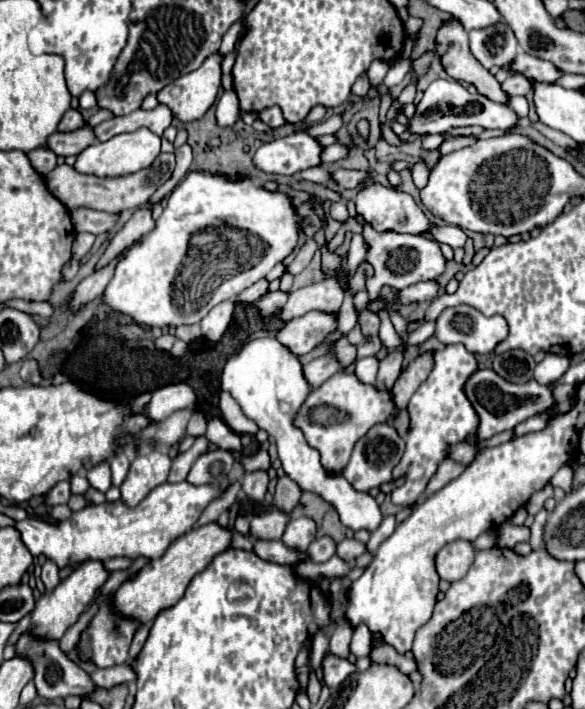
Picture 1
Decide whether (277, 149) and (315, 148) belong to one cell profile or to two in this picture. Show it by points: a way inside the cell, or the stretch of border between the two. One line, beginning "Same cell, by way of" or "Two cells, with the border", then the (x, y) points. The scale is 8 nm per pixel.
Same cell, by way of (293, 159), (301, 161)

